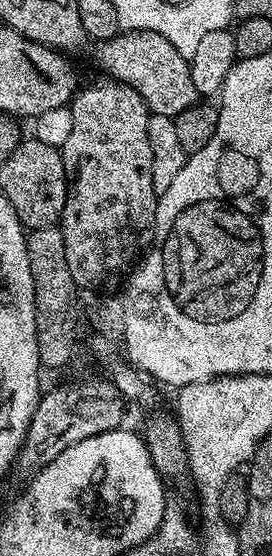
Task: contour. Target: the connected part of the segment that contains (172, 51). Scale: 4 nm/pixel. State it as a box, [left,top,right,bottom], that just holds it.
[96,30,199,116]

